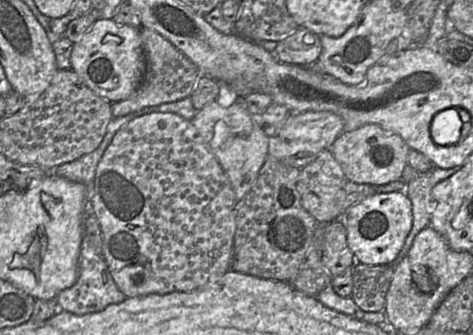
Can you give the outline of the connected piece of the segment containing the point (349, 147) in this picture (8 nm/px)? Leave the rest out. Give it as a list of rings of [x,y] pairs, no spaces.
[[[366,124],[349,132],[342,132],[331,146],[331,152],[340,164],[348,181],[386,185],[401,179],[403,169],[408,165],[410,147],[396,133],[384,130],[377,124]]]

